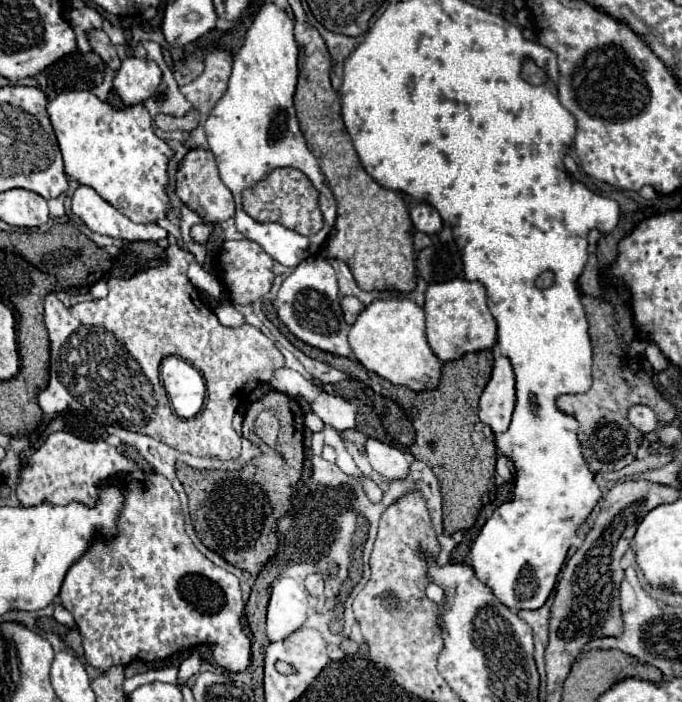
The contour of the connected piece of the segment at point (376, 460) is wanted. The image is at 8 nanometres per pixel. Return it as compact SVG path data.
M367 440L367 458L371 468L389 480L403 480L409 474L409 458L379 440Z

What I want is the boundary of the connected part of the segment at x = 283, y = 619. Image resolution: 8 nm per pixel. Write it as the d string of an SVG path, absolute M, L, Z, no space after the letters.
M281 576L271 584L271 600L266 614L266 634L271 642L279 642L299 630L309 612L307 588L289 578Z

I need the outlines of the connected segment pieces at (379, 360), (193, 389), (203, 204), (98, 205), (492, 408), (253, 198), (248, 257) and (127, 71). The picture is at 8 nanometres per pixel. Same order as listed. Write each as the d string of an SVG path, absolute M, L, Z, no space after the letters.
M407 298L371 302L349 328L349 344L355 358L369 372L375 372L391 384L411 390L433 390L439 384L441 362L427 344L423 308Z
M169 356L161 364L161 380L173 410L181 418L195 416L206 398L206 386L201 372L177 356Z
M189 150L185 156L185 162L181 164L177 172L177 195L180 200L195 210L207 224L223 222L235 214L235 204L233 204L233 194L227 190L227 186L221 182L215 156L207 150Z
M79 186L71 198L71 210L85 226L97 234L127 240L127 242L159 242L167 238L167 230L159 224L135 224L109 202L105 202L93 188Z
M497 356L489 384L479 400L479 418L489 424L495 434L501 434L511 424L515 410L515 374L507 356Z
M277 168L267 178L255 182L245 190L243 208L257 222L277 222L289 230L301 234L315 234L323 226L323 216L317 204L317 190L311 186L309 178L295 168Z
M225 242L223 252L221 252L221 268L223 268L223 282L231 292L233 302L241 304L251 304L259 298L263 298L273 284L273 260L263 248L255 248L253 244L233 244Z
M131 56L125 58L121 68L115 72L113 90L125 106L137 106L155 94L159 82L161 70L155 62Z

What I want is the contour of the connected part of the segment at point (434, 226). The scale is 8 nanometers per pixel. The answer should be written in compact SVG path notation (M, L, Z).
M417 204L411 210L411 220L413 220L413 226L425 234L437 234L443 226L439 212L431 204Z

